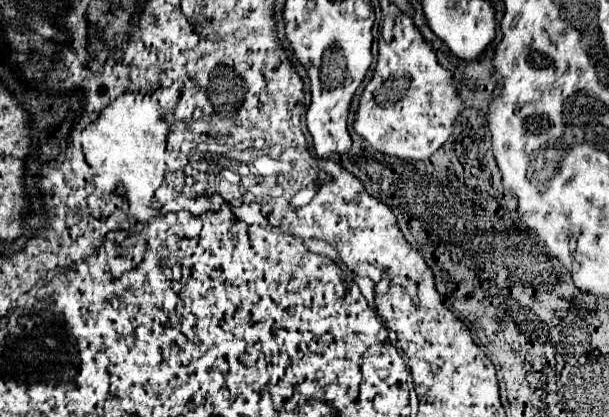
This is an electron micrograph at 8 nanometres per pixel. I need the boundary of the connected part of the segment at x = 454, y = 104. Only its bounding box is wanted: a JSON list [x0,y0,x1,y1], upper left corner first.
[354,21,464,159]

